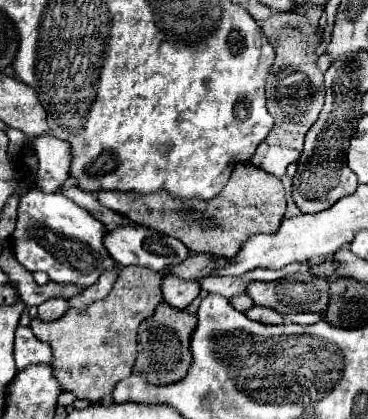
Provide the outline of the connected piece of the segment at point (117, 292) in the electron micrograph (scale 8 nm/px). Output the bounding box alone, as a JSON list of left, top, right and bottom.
[30,267,162,403]

